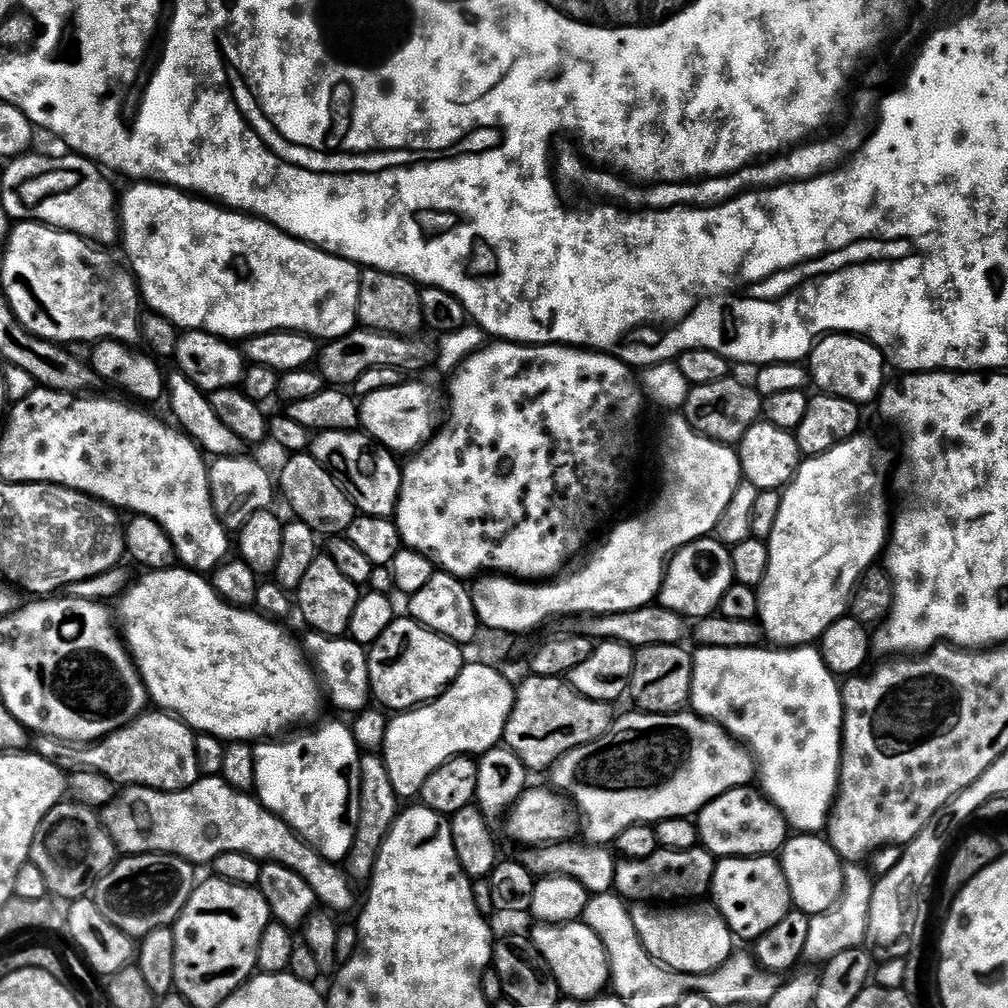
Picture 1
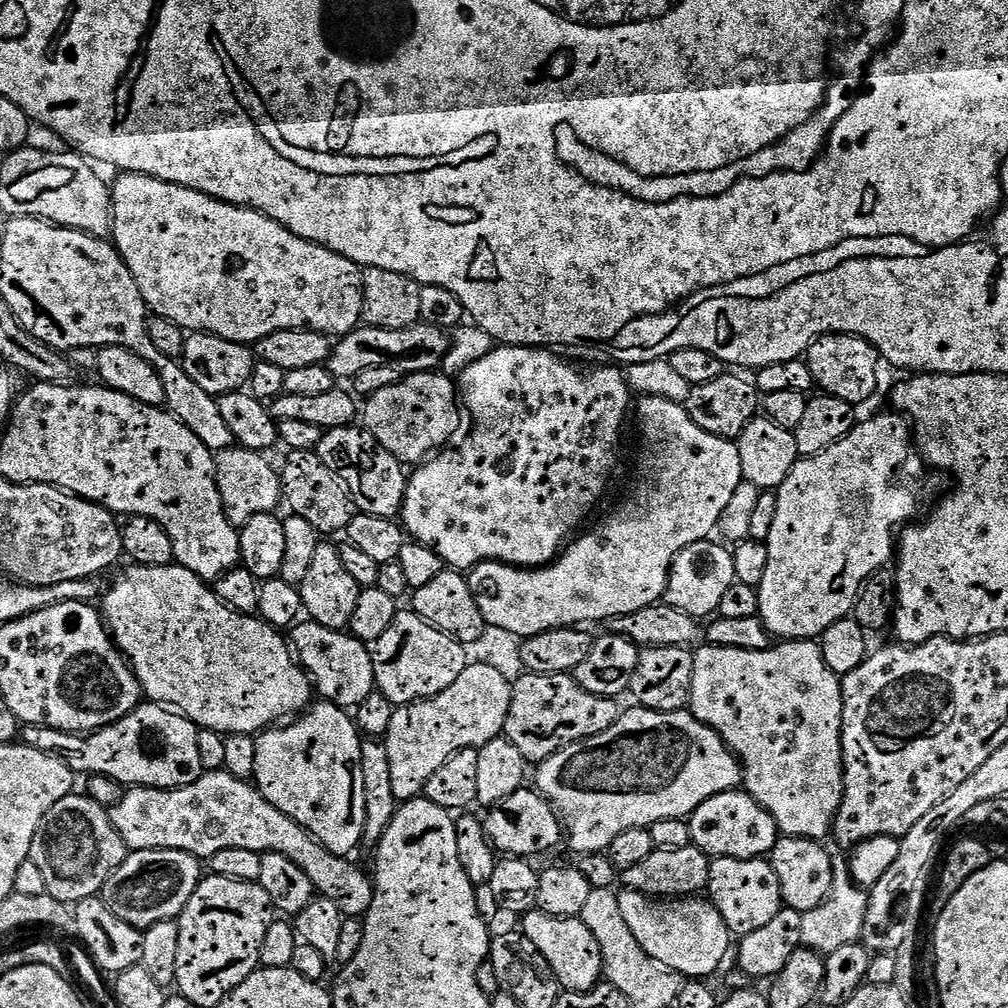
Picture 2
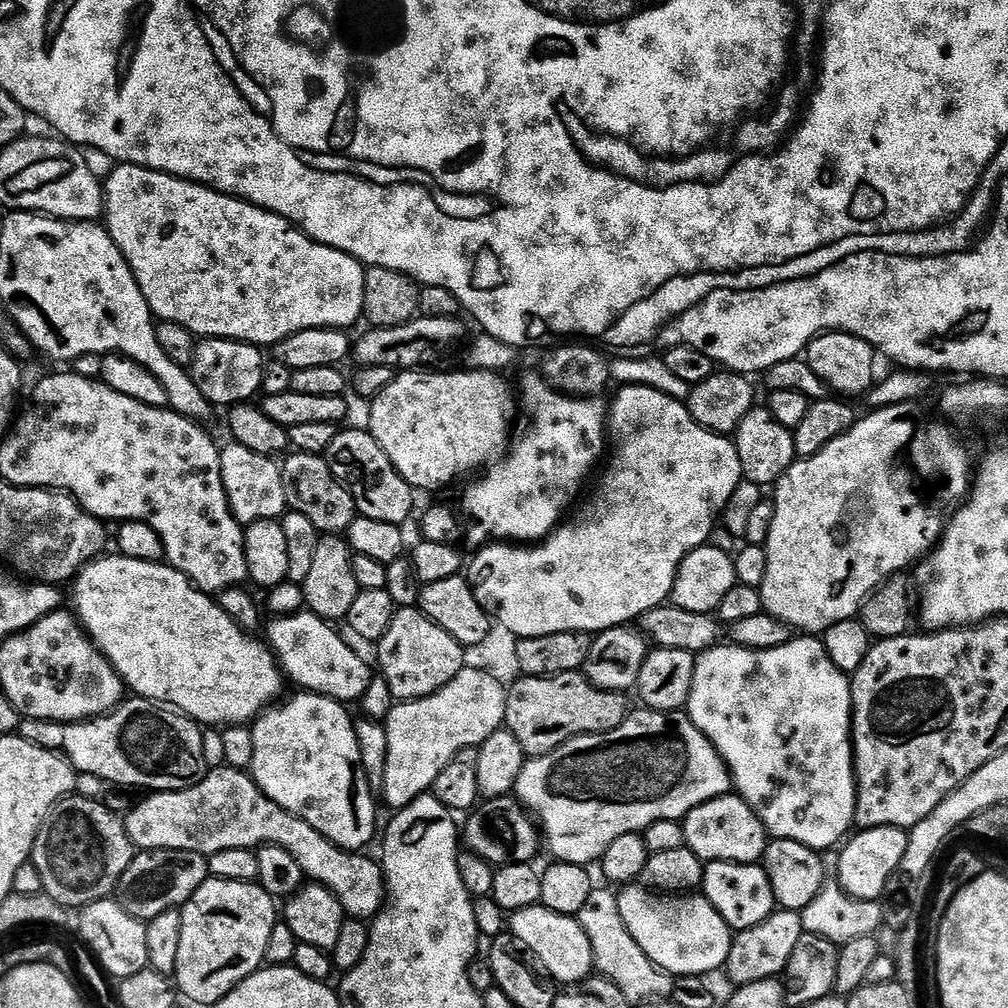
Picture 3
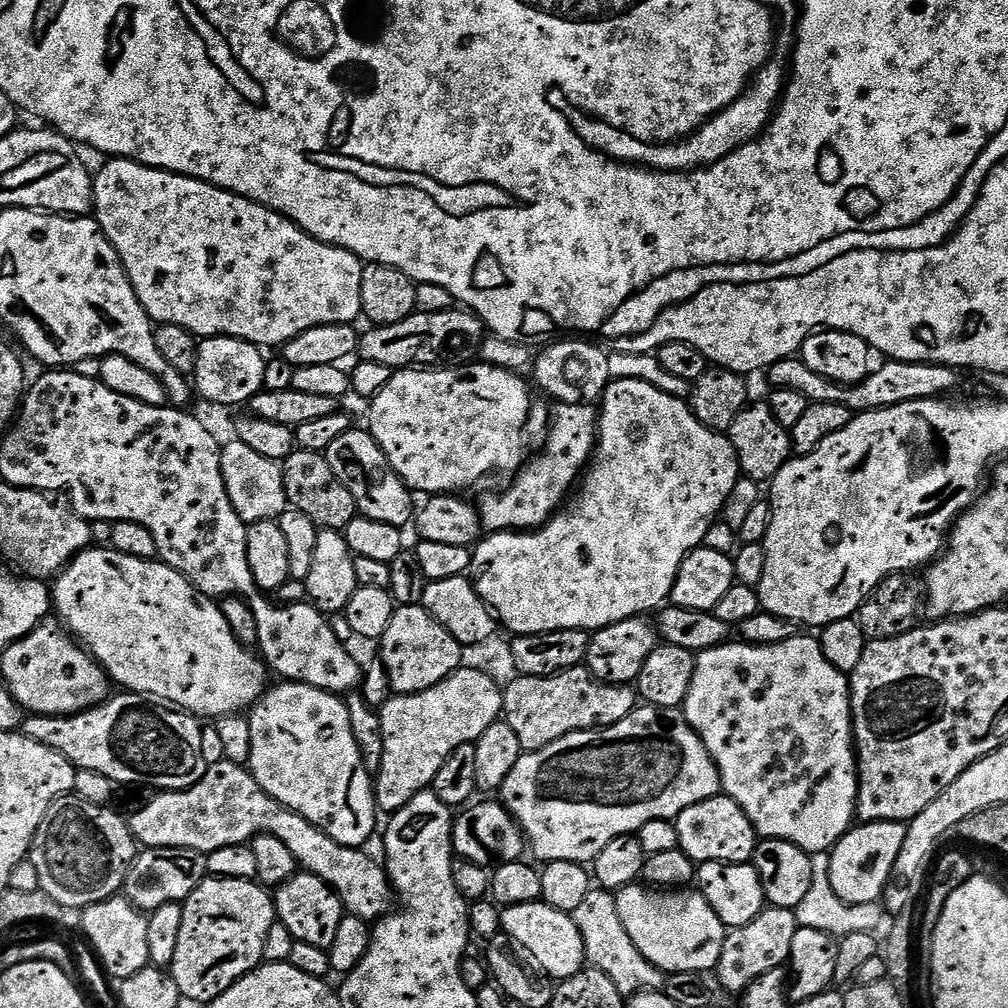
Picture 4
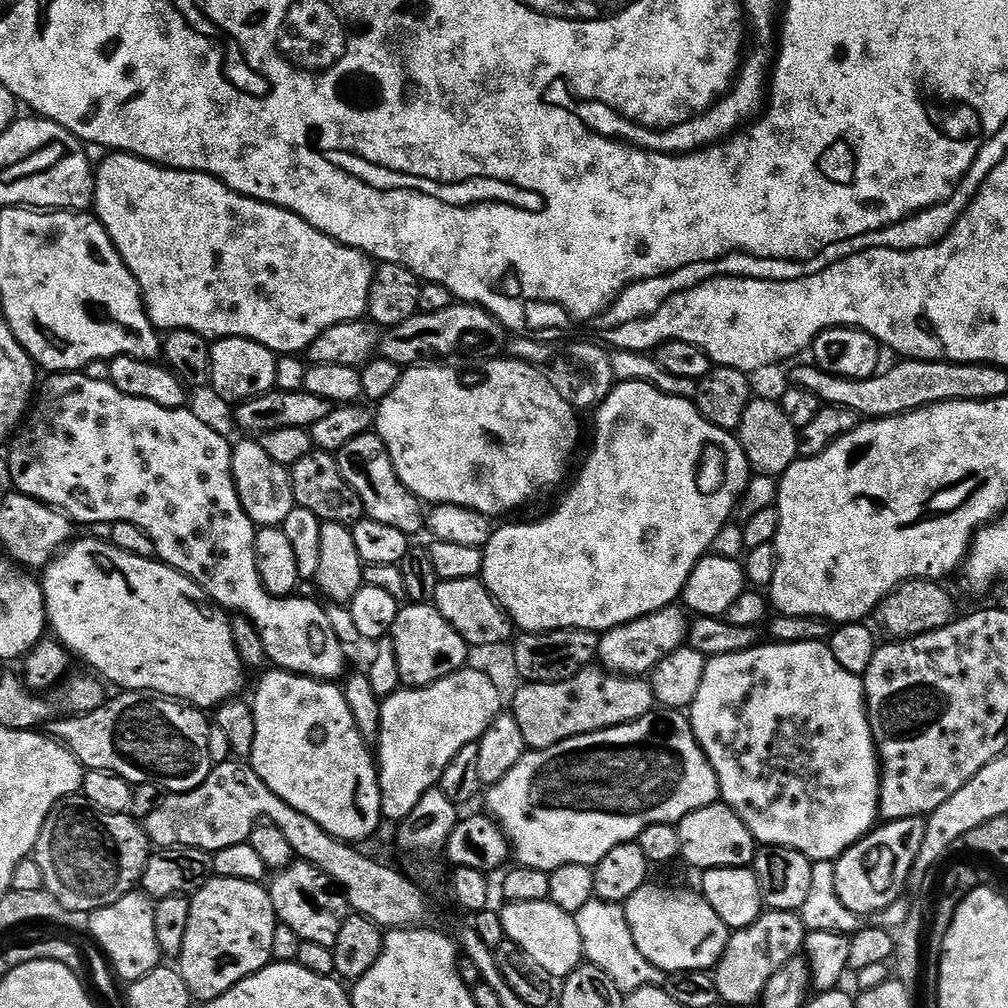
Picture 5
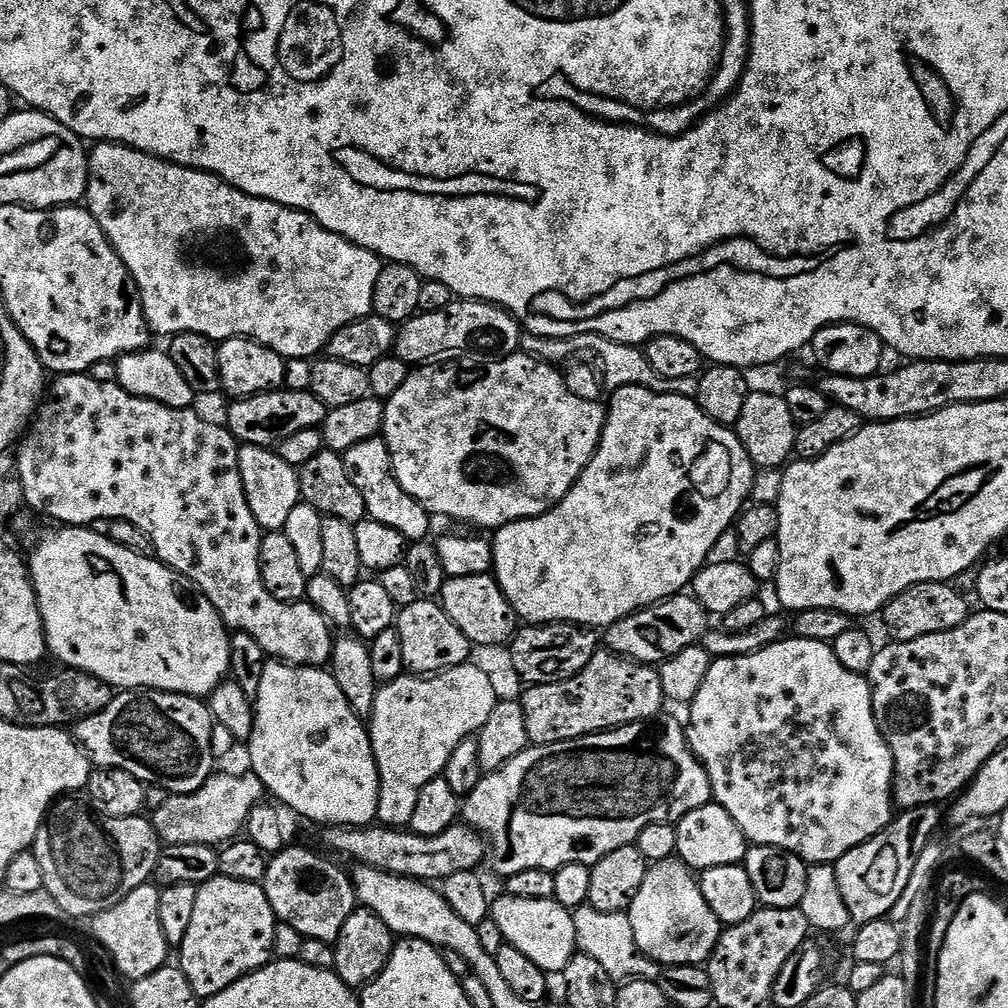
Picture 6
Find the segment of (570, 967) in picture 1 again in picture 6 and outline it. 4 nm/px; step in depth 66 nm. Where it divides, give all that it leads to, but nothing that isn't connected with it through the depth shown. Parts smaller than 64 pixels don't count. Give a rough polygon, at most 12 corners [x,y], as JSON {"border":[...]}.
{"border":[[493,899],[490,919],[530,962],[563,973],[574,918],[555,899]]}

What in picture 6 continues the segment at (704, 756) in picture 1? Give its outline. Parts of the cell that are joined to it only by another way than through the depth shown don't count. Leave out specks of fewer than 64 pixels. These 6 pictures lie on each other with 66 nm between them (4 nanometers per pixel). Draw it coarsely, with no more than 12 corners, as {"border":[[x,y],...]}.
{"border":[[661,714],[529,746],[462,816],[500,878],[713,803]]}

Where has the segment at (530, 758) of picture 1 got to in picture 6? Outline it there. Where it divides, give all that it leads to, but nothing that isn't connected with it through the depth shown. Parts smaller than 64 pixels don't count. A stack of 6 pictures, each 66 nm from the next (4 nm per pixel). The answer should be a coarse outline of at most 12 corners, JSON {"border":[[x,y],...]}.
{"border":[[596,651],[574,678],[525,687],[533,745],[666,707],[653,665]]}

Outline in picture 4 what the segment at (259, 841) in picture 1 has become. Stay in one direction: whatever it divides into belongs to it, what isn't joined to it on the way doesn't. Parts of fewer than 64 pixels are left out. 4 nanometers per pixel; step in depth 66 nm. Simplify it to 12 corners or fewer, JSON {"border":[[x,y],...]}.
{"border":[[245,765],[153,795],[137,845],[210,853],[273,836],[303,871],[375,922],[388,869],[282,806]]}

